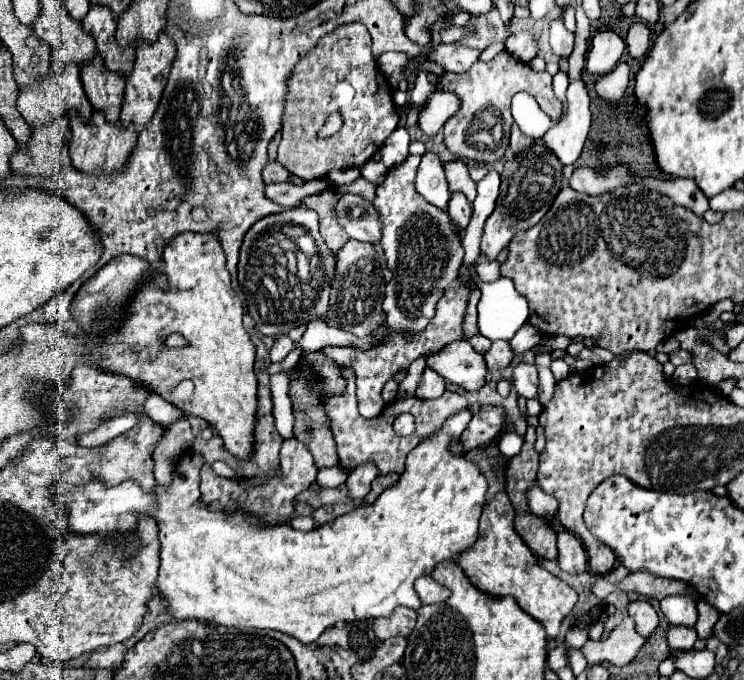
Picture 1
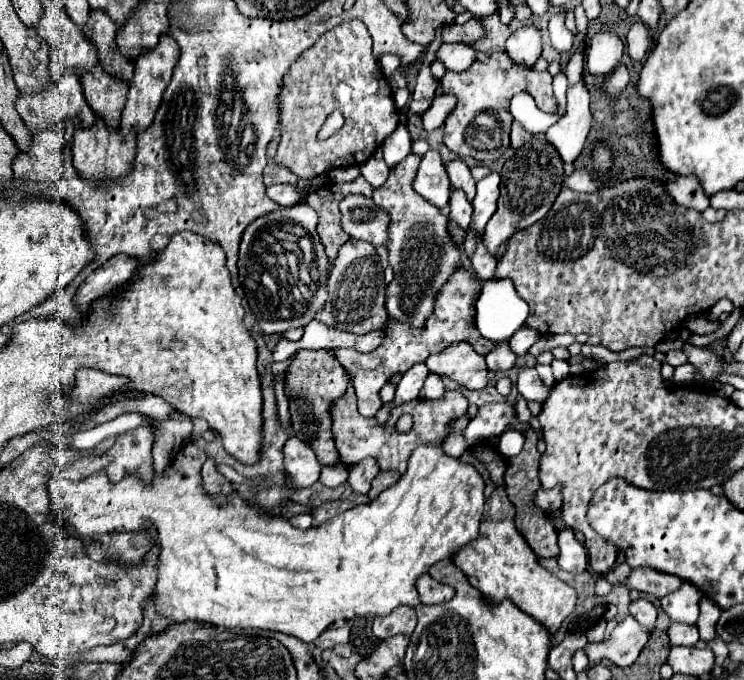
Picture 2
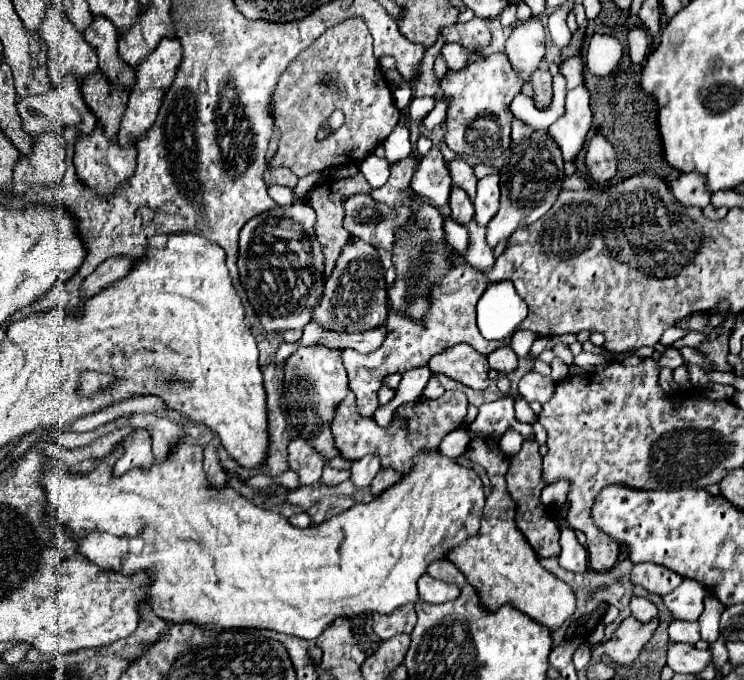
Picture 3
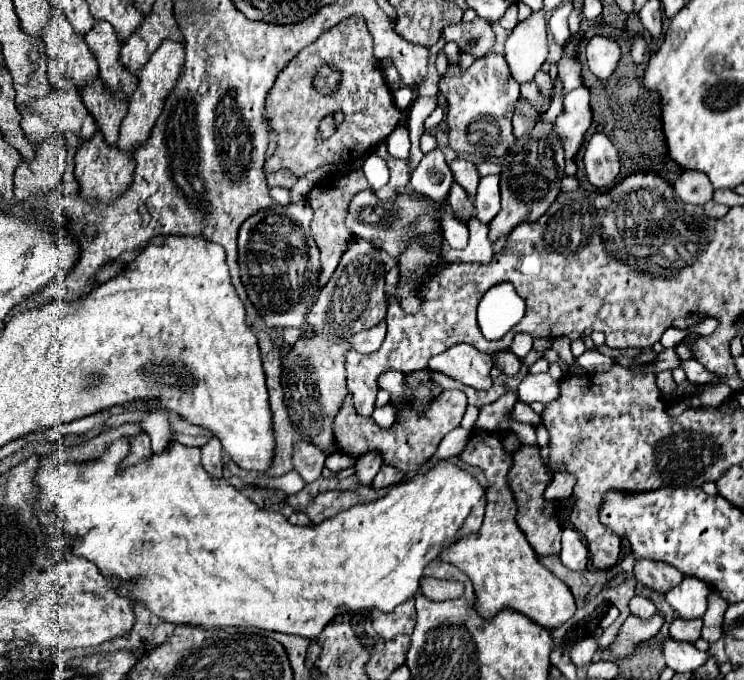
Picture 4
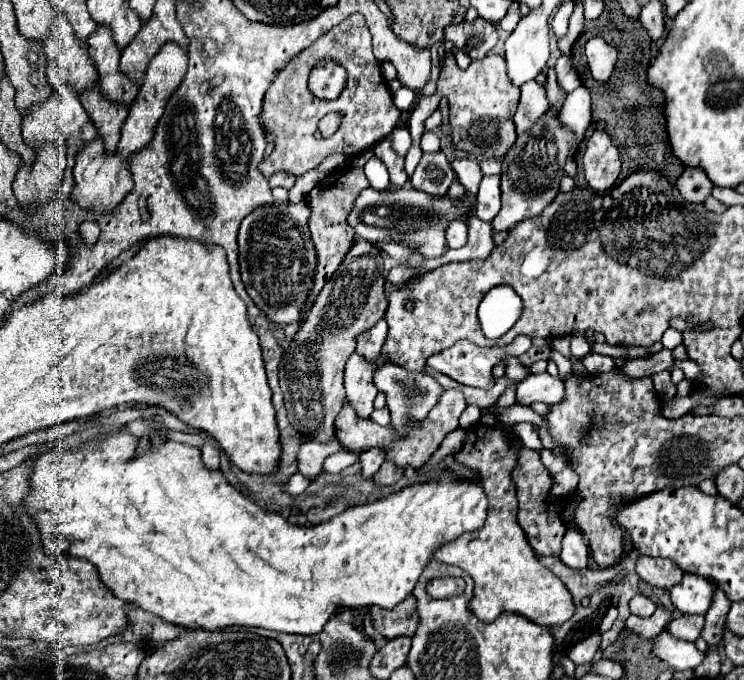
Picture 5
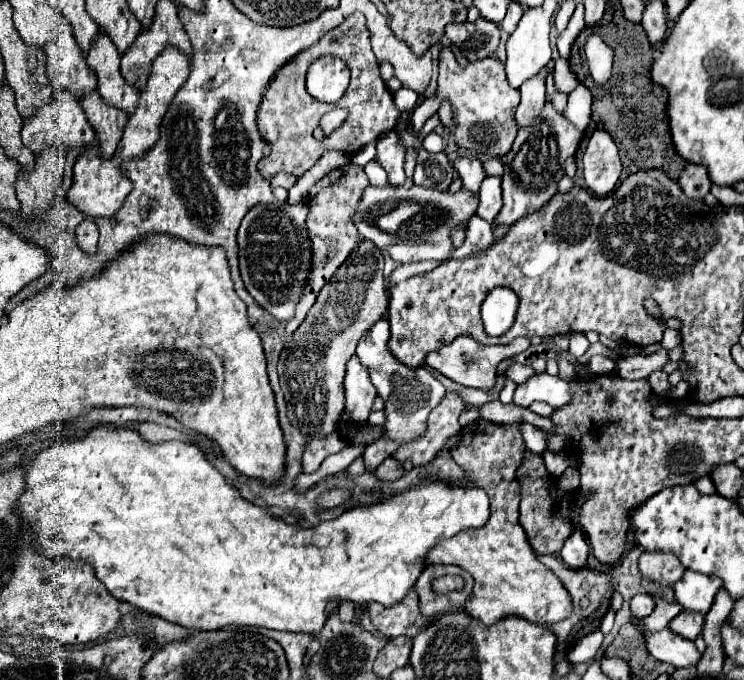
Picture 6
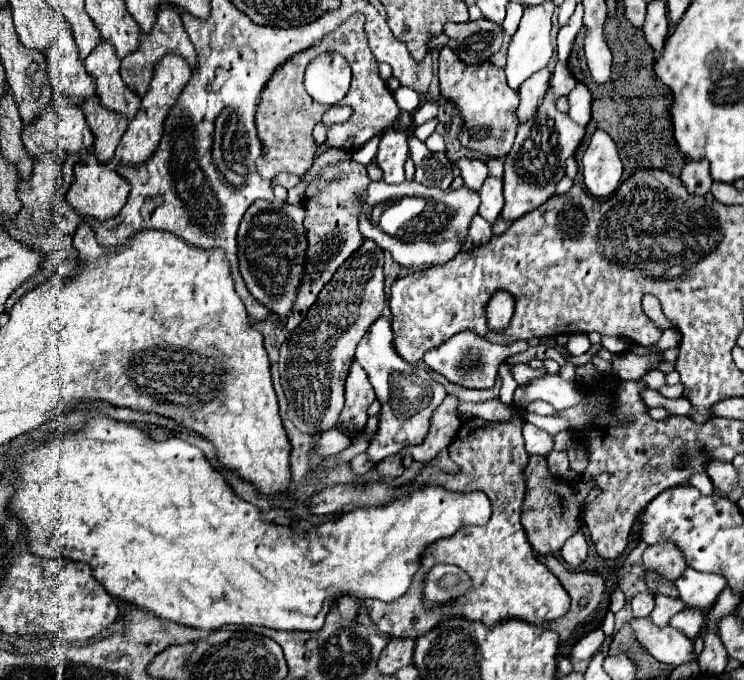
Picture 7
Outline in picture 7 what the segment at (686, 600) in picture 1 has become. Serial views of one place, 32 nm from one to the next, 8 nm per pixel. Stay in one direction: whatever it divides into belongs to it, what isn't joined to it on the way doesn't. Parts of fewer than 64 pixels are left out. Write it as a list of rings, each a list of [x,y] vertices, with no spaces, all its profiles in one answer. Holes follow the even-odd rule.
[[[686,568],[680,580],[676,580],[676,588],[678,598],[688,608],[700,608],[706,614],[706,610],[716,602],[716,596],[722,592],[722,588],[726,588],[726,580],[716,574],[704,574]]]

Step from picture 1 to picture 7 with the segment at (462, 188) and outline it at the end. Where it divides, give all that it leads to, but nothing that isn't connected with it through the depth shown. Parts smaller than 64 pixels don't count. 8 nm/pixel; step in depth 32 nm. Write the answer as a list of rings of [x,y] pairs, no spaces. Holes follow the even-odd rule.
[[[460,158],[456,166],[460,170],[460,176],[464,178],[464,186],[474,192],[478,192],[482,182],[488,178],[488,168],[478,158]]]

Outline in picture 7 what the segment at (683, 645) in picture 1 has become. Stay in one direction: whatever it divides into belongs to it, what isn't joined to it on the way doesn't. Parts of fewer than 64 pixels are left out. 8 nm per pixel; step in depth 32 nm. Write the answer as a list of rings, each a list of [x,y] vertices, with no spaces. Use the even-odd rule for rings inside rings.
[[[686,608],[686,610],[678,612],[676,616],[672,616],[670,626],[676,628],[676,630],[680,630],[690,640],[694,640],[698,636],[698,632],[702,630],[702,626],[704,626],[704,614],[700,610]]]

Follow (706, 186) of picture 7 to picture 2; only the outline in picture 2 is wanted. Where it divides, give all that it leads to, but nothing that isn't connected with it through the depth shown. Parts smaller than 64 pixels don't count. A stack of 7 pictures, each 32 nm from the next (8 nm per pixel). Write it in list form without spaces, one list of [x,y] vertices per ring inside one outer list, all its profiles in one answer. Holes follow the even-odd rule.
[[[678,176],[676,180],[662,186],[668,190],[672,200],[684,208],[694,208],[698,212],[704,212],[708,208],[708,196],[704,194],[696,176]]]

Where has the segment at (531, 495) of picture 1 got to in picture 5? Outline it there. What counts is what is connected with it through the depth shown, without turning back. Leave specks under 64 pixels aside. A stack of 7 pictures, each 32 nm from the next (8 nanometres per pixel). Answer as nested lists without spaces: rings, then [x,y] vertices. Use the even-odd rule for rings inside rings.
[[[564,468],[562,472],[559,472],[553,477],[553,484],[550,489],[550,496],[570,496],[574,490],[576,490],[576,484],[578,484],[578,476],[574,470],[570,468]]]

